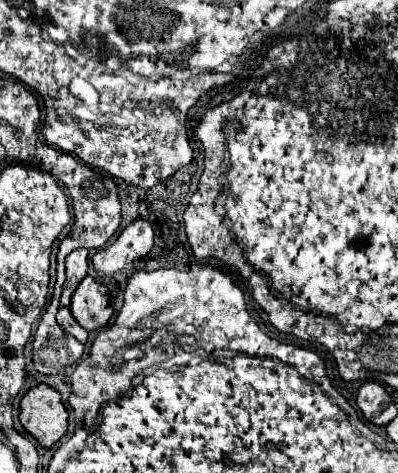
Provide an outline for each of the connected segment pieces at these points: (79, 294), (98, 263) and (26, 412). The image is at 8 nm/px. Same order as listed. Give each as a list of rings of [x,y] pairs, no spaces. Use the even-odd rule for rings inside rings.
[[[85,276],[77,286],[71,298],[71,314],[87,332],[107,326],[113,314],[113,308],[107,300],[108,292],[107,286],[99,284],[91,276]]]
[[[135,220],[131,222],[119,238],[103,248],[97,250],[97,254],[91,258],[95,272],[99,274],[115,274],[125,264],[133,262],[135,258],[143,258],[149,254],[153,246],[153,228],[147,220]]]
[[[45,384],[31,388],[23,396],[19,420],[43,448],[51,448],[67,432],[67,410],[61,396]]]

